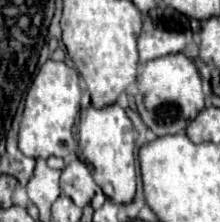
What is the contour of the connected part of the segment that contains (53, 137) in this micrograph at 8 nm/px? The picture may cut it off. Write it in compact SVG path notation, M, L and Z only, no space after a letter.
M48 59L38 75L34 77L26 103L24 103L24 117L20 123L20 133L18 133L18 147L24 155L28 157L68 157L76 149L76 139L74 139L74 121L80 113L80 87L78 87L78 73L70 69L66 63L58 63Z

